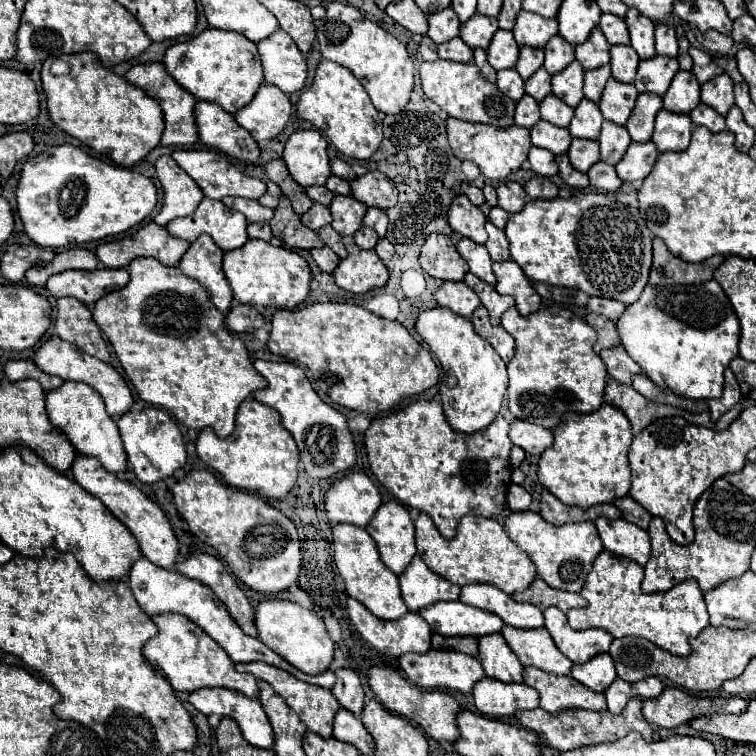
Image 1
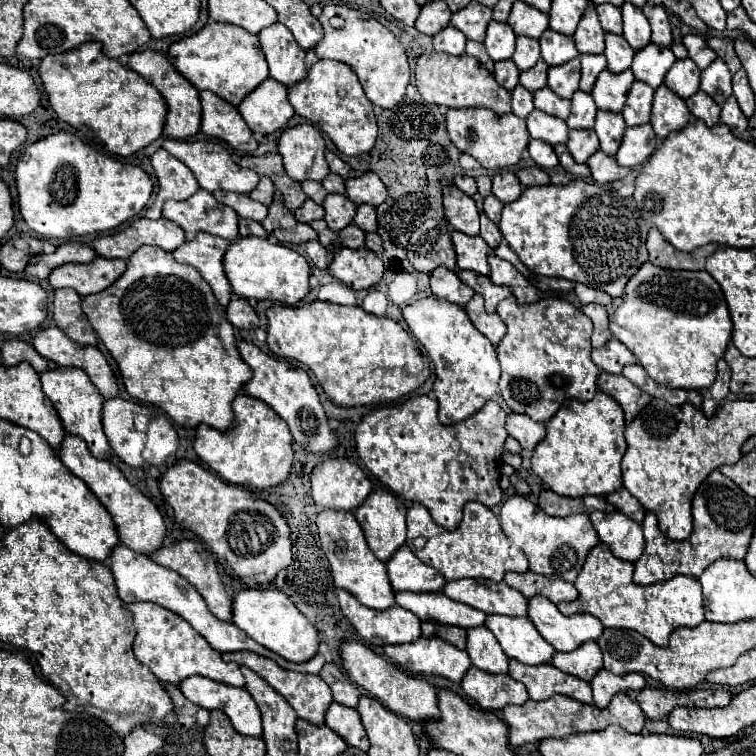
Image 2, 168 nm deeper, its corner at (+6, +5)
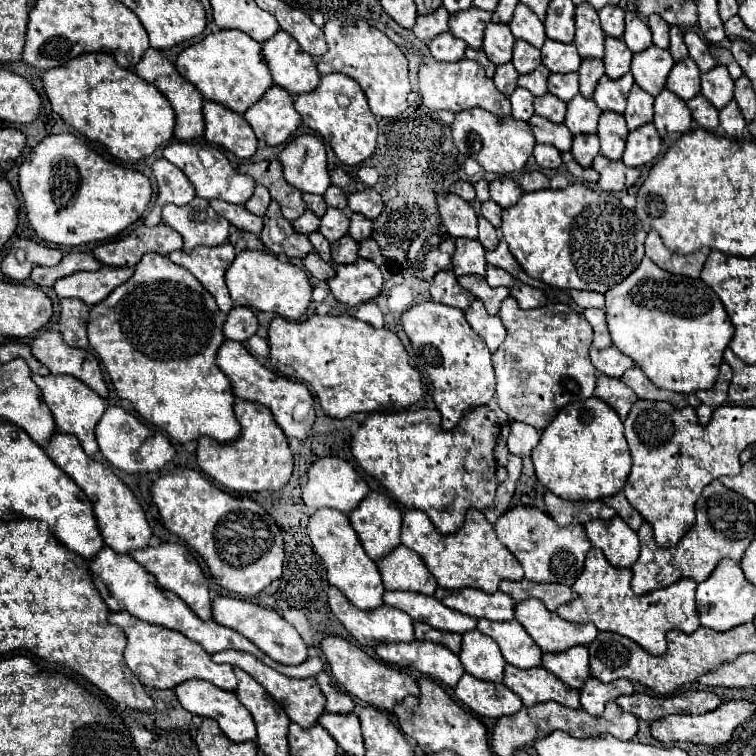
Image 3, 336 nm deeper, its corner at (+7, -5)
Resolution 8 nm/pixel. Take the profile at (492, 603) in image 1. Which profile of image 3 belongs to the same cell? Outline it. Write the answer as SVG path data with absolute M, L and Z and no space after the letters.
M438 588L434 598L444 606L462 612L472 618L488 618L488 620L512 620L516 604L504 592L480 592L476 588L460 588L460 590L444 590Z

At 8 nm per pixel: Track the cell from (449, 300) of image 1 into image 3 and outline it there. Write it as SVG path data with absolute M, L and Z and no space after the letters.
M450 270L438 272L434 276L434 280L430 284L430 294L432 294L434 302L454 306L460 310L466 310L474 302L474 296L468 290L458 286L458 280L456 280L454 272L450 272Z

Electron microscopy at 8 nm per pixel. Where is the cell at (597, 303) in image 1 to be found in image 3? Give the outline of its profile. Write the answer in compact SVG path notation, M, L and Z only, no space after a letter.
M572 290L570 296L572 296L572 300L574 300L580 308L604 308L604 296L602 296L602 294Z

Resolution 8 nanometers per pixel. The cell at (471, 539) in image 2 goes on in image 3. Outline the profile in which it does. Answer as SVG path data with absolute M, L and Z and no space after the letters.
M472 508L466 514L466 522L462 530L456 534L444 536L440 534L430 518L420 510L406 510L402 518L402 544L414 550L426 568L432 572L440 588L460 590L460 588L478 588L484 592L496 592L500 580L520 580L524 578L520 562L514 558L504 544L498 542L494 534L494 526L486 520L486 516Z

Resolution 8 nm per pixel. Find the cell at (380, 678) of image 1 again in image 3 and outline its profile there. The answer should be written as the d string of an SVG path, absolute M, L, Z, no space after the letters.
M328 636L322 640L322 652L326 656L326 660L330 662L332 674L336 678L336 682L354 698L372 704L384 712L392 712L396 704L400 704L406 696L420 696L420 688L416 684L416 680L406 674L396 670L394 666L388 666L384 662L378 662L374 658L370 658L362 648L350 644L344 638L336 638L336 636Z

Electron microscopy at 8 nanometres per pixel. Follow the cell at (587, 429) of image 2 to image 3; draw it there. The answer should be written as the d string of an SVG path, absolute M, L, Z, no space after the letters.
M600 398L564 406L542 430L538 446L532 450L538 482L564 500L602 500L618 494L630 474L630 450L624 438L620 416Z

